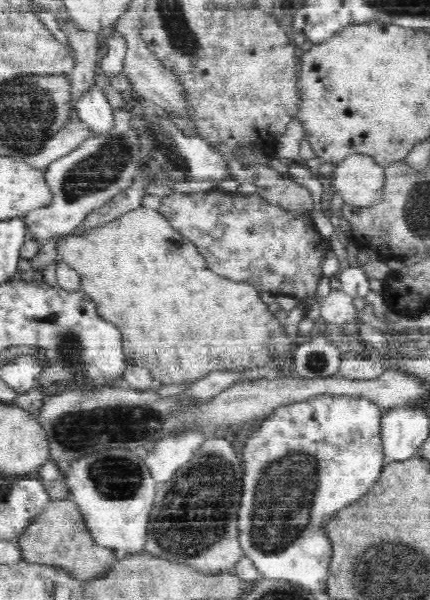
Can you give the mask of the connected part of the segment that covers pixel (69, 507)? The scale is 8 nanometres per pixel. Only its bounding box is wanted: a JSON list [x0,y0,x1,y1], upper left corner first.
[17,498,119,582]

